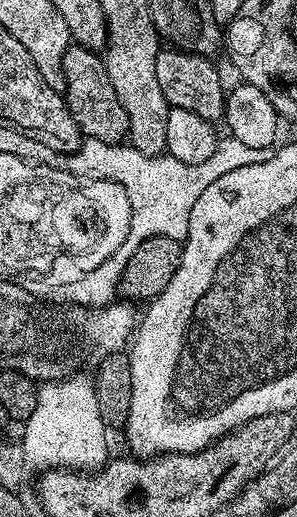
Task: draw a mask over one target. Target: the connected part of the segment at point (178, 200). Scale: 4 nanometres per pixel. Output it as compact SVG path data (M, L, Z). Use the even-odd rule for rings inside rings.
M228 135L225 136L225 141L224 138L217 140L216 150L214 155L210 155L210 159L191 165L181 161L142 155L142 151L132 148L128 143L111 145L91 139L81 140L77 153L59 153L60 163L52 161L49 167L71 174L74 178L84 179L96 189L101 188L102 184L107 185L104 187L114 187L116 181L124 181L124 185L128 183L130 193L122 197L120 201L120 207L128 207L128 213L120 217L119 226L115 230L119 237L130 237L130 239L126 247L122 249L120 261L108 261L108 265L104 265L102 271L98 273L82 273L80 281L72 281L73 270L68 268L66 270L52 269L49 273L36 273L35 276L31 272L24 271L19 274L19 284L23 285L26 291L35 293L40 300L47 301L56 307L62 305L99 307L113 304L118 293L124 264L128 262L130 255L134 255L134 251L138 251L143 241L151 237L173 237L175 241L183 242L188 235L190 211L194 211L194 203L198 203L198 195L202 195L202 191L206 191L210 183L222 179L226 171L238 171L238 167L246 167L250 163L262 163L270 159L272 154L272 149L250 147Z

